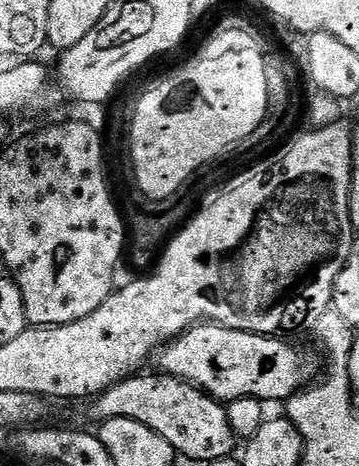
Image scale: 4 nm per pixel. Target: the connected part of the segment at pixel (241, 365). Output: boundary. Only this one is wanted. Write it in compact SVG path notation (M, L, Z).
M204 322L196 324L184 334L180 334L173 342L167 343L158 351L158 369L170 378L179 378L182 382L188 382L191 386L203 390L210 398L216 398L218 402L228 403L242 398L258 398L264 404L270 402L286 403L304 389L311 380L315 358L311 354L305 354L295 346L290 346L290 341L279 336L266 334L254 334L253 332L241 332L228 326L221 326L218 322Z

